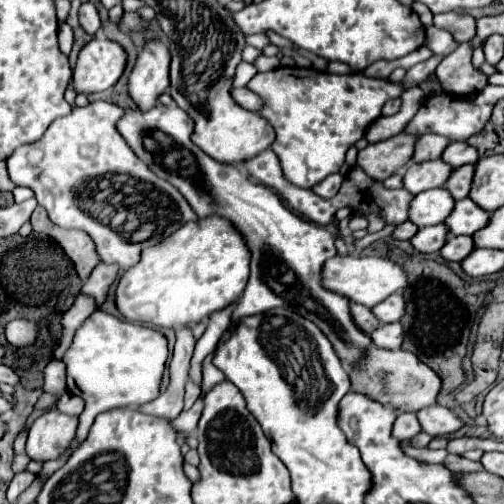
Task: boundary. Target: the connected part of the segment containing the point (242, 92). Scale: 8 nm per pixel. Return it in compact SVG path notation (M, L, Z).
M233 89L233 97L241 107L249 111L257 111L263 107L263 99L257 93L253 93L251 89Z

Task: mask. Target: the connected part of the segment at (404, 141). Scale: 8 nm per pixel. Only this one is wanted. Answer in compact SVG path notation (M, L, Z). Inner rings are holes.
M399 133L391 139L367 145L359 151L357 165L375 181L383 183L387 177L397 173L413 159L417 135L413 133Z

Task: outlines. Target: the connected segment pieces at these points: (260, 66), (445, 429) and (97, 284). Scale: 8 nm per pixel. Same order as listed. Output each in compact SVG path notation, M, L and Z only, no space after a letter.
M262 55L258 57L253 64L259 72L267 72L280 67L279 58L276 56L267 57Z
M441 405L425 407L421 413L417 413L417 419L421 423L421 429L425 429L431 437L451 435L463 427L463 421L451 409Z
M97 265L97 269L91 273L91 277L85 281L85 285L83 285L83 289L81 289L81 293L85 293L85 295L89 295L89 297L93 297L95 299L95 305L97 305L97 309L105 303L105 299L107 299L107 293L109 293L109 287L115 283L115 279L117 279L117 273L119 273L119 269L117 269L117 265Z

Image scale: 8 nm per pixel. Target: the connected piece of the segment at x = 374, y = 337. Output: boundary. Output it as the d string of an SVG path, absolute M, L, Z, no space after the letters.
M387 323L371 333L371 341L381 349L399 349L403 343L403 325Z

